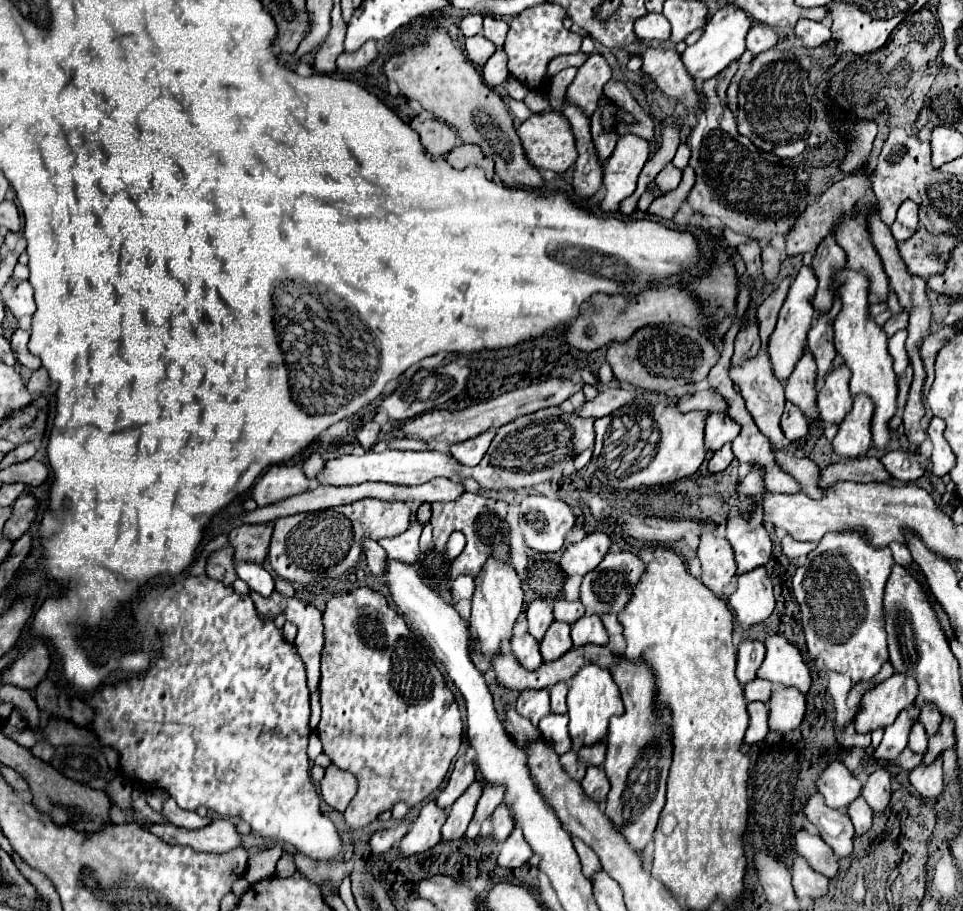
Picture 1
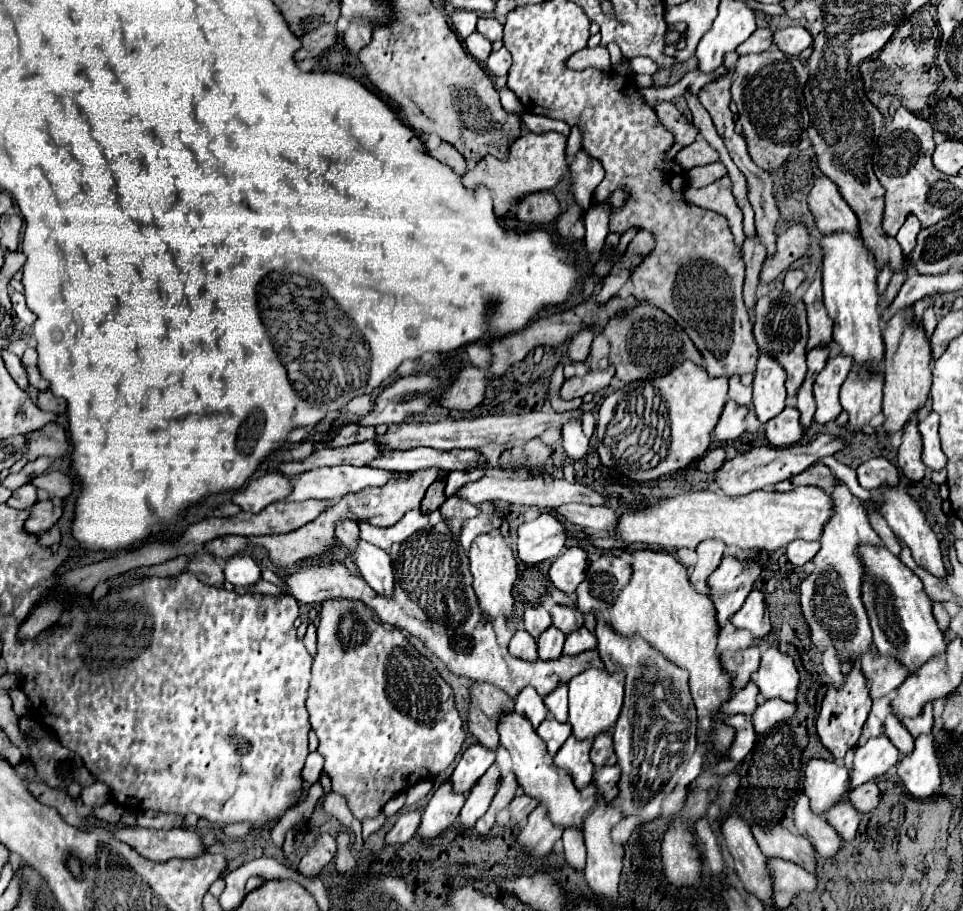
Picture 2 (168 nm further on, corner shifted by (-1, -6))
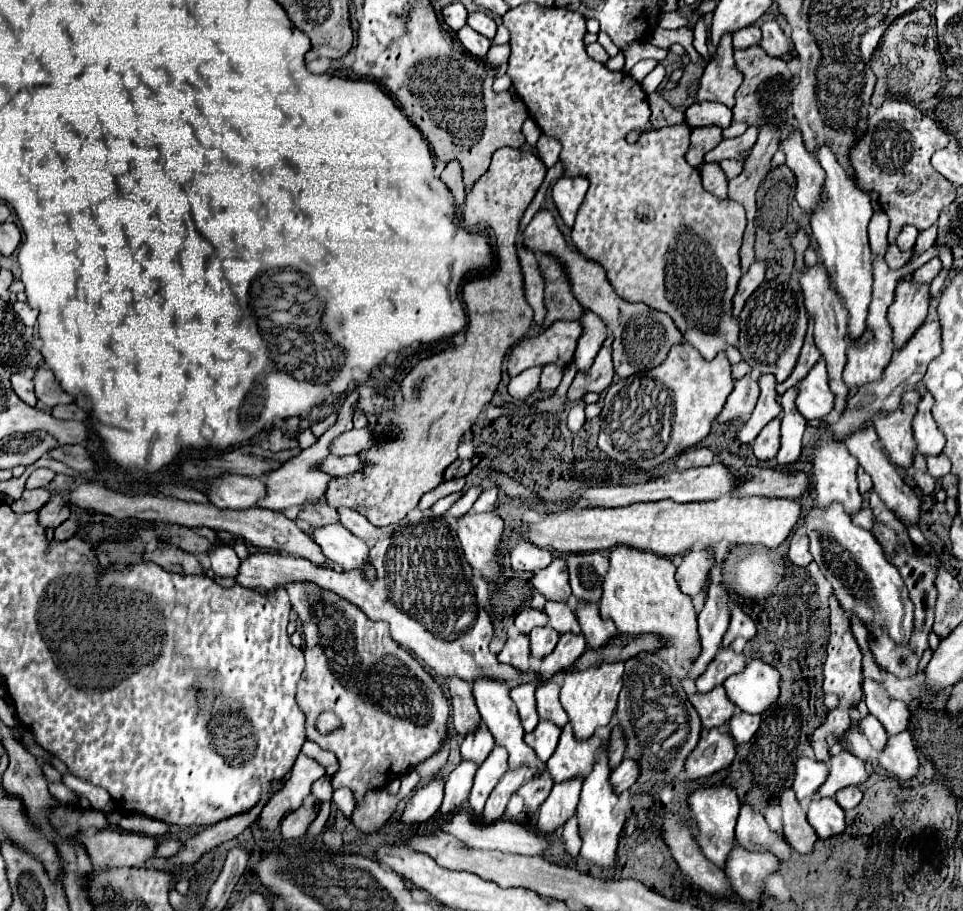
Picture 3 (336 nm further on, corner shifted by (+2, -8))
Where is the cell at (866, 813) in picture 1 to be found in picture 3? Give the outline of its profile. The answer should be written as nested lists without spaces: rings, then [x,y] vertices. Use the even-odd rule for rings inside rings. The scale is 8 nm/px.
[[[813,799],[807,809],[807,819],[819,839],[829,839],[845,829],[845,811],[835,799]]]

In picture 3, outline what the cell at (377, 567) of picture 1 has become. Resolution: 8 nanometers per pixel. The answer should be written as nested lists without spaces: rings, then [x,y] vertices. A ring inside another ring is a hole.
[[[325,499],[317,501],[317,503],[305,503],[301,505],[299,509],[299,519],[313,527],[319,527],[319,525],[327,525],[327,523],[337,523],[337,511],[333,507],[329,507],[329,503]]]

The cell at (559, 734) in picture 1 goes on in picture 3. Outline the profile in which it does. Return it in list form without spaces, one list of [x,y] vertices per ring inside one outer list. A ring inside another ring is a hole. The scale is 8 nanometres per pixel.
[[[539,721],[539,725],[535,727],[535,731],[527,733],[523,739],[529,747],[533,747],[533,751],[537,753],[537,757],[547,763],[547,759],[553,755],[555,747],[557,747],[557,739],[561,735],[561,729],[555,723],[549,721]]]

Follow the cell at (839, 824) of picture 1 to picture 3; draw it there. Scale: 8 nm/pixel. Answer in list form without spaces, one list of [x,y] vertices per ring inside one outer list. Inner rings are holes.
[[[785,789],[779,795],[779,805],[783,811],[783,837],[787,839],[787,843],[797,853],[813,851],[817,835],[813,833],[813,827],[809,825],[805,811],[795,797],[795,791]]]

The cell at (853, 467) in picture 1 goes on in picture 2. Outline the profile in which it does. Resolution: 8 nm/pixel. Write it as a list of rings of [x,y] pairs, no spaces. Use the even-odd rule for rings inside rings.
[[[814,465],[814,467],[808,467],[804,473],[796,475],[796,477],[780,481],[778,485],[774,485],[774,489],[776,491],[792,491],[792,489],[802,487],[802,485],[818,485],[818,487],[822,487],[826,491],[832,491],[840,483],[842,481],[830,471],[830,467],[826,467],[826,465]]]

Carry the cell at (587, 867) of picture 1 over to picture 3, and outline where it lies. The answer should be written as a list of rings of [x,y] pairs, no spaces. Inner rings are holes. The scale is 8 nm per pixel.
[[[569,817],[565,827],[563,827],[563,841],[565,841],[565,849],[569,855],[577,857],[579,849],[581,849],[581,839],[579,839],[579,831],[577,831],[577,817]]]

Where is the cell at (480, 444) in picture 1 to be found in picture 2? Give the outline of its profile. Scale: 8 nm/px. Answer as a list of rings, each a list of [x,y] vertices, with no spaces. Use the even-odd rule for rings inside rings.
[[[484,463],[484,465],[478,465],[478,467],[474,467],[474,469],[468,469],[468,471],[450,471],[448,473],[448,477],[446,477],[446,497],[450,497],[450,495],[454,495],[456,493],[456,489],[460,489],[462,485],[466,485],[466,483],[470,483],[470,481],[476,481],[476,479],[480,479],[486,471],[488,467],[488,463]]]

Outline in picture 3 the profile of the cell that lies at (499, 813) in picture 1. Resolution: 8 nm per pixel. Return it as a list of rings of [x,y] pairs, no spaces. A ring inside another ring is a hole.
[[[545,765],[527,783],[521,785],[517,795],[521,795],[525,799],[527,813],[537,811],[537,807],[547,799],[553,785],[554,781]]]

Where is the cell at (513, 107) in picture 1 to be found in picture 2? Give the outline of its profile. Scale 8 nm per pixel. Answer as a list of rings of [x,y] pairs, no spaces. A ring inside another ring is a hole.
[[[507,86],[502,91],[499,91],[499,96],[503,108],[508,113],[522,115],[526,111],[526,107],[520,103],[520,99],[514,95],[514,91],[510,91]]]

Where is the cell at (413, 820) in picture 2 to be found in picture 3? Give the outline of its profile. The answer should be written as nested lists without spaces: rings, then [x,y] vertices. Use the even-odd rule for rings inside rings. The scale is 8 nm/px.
[[[433,777],[429,783],[417,787],[415,795],[407,801],[401,821],[409,825],[417,825],[433,817],[441,807],[443,789],[445,789],[445,777]]]

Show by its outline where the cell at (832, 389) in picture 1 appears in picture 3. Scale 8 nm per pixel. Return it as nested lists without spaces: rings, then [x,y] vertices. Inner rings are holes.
[[[823,359],[807,373],[807,377],[801,379],[797,389],[799,393],[795,405],[805,419],[821,419],[833,409],[835,395],[829,389],[827,367]]]

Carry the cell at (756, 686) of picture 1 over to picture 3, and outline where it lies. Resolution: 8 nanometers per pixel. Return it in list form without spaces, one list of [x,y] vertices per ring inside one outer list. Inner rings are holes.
[[[715,687],[709,693],[695,693],[689,697],[693,707],[697,709],[703,727],[723,727],[735,713],[735,705],[727,699],[723,687]]]

